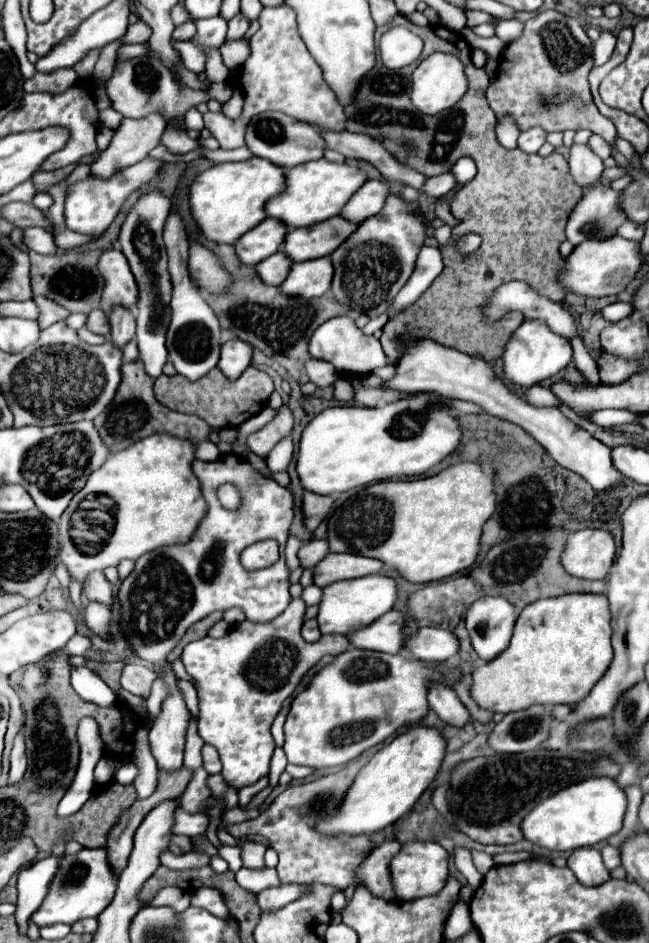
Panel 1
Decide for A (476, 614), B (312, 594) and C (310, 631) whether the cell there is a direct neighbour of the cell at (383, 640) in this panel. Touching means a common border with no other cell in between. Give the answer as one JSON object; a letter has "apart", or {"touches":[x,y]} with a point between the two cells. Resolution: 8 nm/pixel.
{"A":"apart","B":"apart","C":"apart"}

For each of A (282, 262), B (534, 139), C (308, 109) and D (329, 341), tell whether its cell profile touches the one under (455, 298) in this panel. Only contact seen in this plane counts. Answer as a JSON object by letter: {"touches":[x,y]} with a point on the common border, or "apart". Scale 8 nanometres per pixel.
{"A":"apart","B":{"touches":[525,152]},"C":{"touches":[344,118]},"D":{"touches":[384,351]}}

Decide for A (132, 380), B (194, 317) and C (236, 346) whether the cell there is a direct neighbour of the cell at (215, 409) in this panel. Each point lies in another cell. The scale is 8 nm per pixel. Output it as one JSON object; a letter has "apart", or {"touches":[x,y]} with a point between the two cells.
{"A":{"touches":[178,411]},"B":{"touches":[196,379]},"C":{"touches":[230,379]}}

